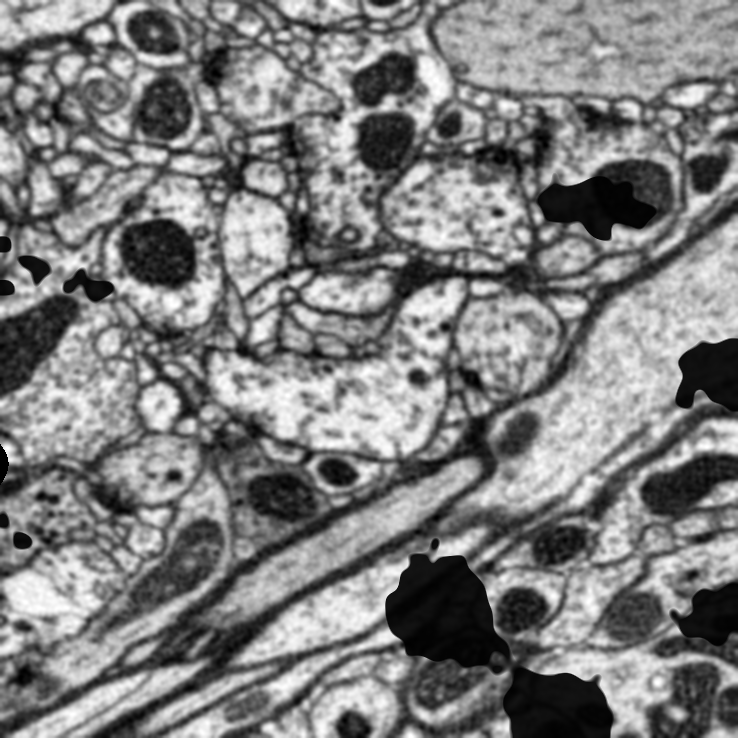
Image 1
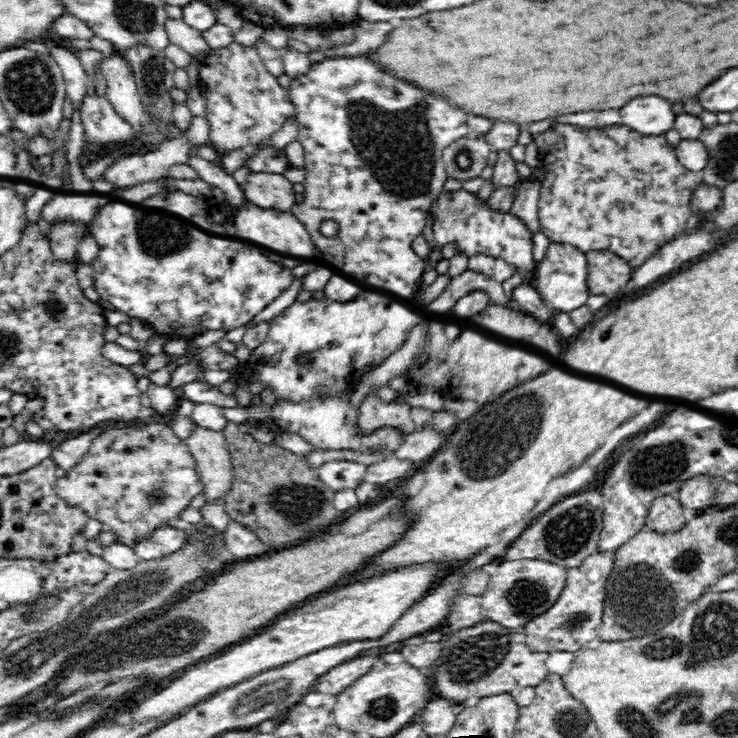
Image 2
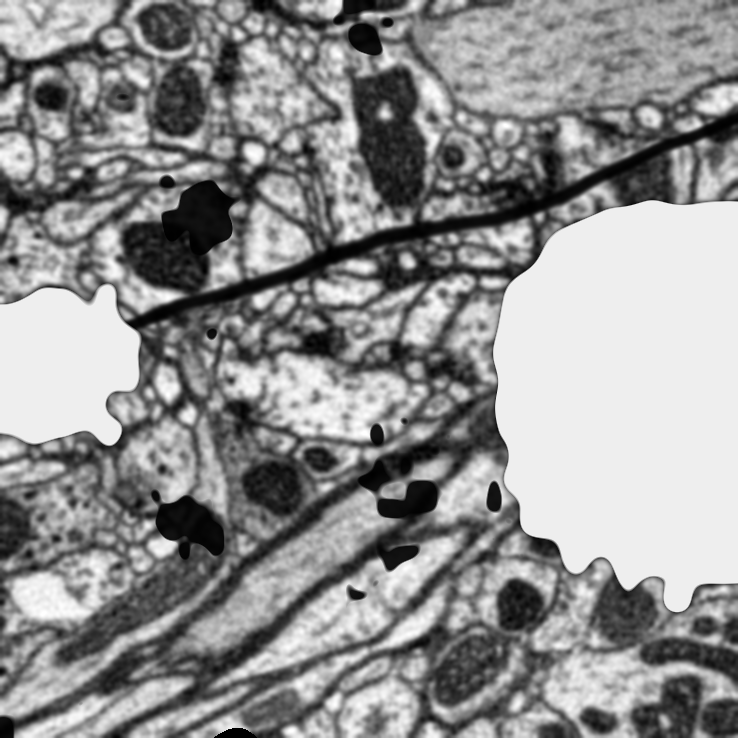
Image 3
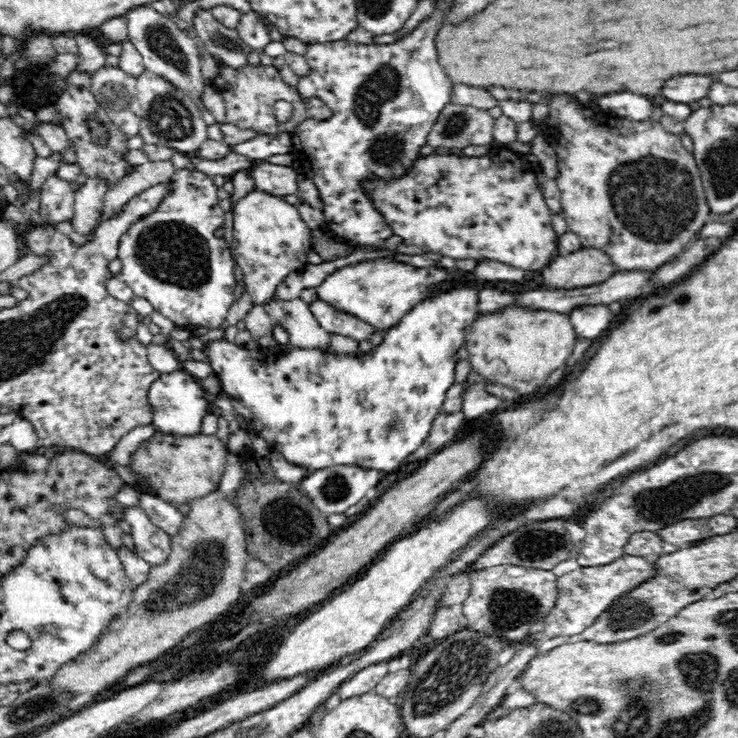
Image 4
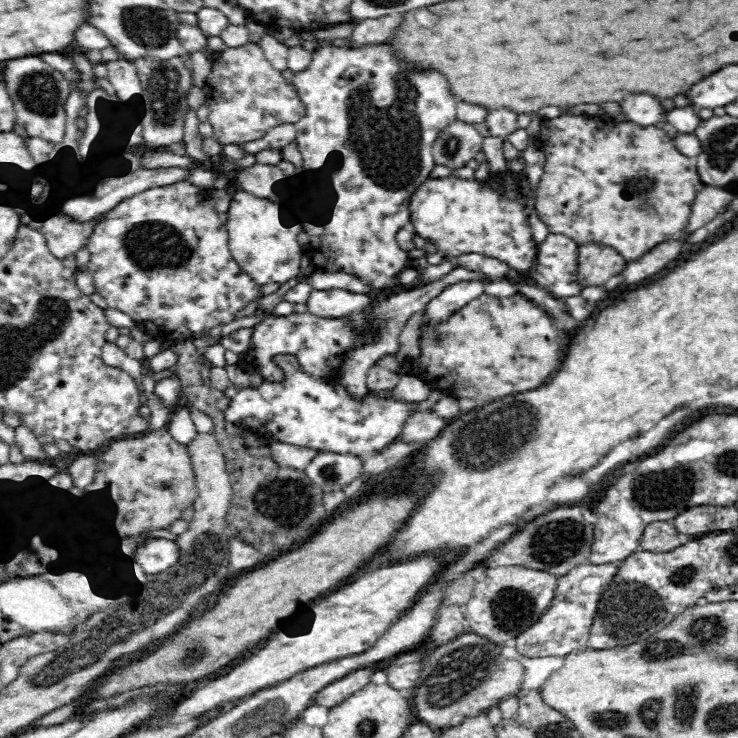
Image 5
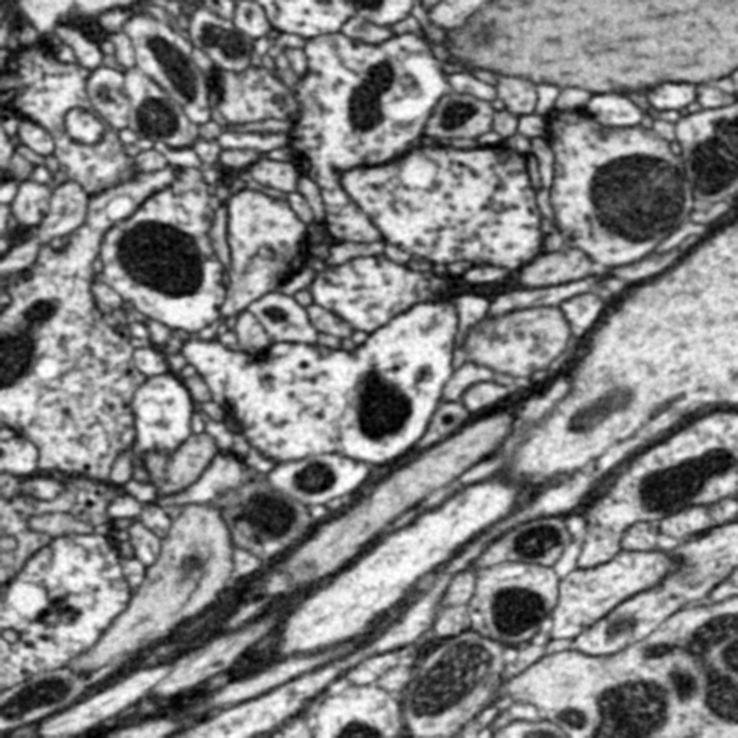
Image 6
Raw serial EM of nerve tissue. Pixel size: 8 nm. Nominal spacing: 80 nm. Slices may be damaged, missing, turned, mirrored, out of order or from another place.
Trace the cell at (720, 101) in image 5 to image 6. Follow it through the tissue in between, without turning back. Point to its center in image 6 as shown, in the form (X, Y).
(668, 97)

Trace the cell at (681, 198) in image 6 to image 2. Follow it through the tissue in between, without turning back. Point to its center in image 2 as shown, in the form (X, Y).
(609, 189)

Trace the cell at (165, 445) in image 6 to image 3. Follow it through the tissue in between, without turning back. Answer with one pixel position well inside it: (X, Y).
(167, 381)

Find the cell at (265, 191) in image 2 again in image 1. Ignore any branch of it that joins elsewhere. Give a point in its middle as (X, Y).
(269, 179)

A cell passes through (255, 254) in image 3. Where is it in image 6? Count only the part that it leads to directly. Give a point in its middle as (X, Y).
(256, 221)

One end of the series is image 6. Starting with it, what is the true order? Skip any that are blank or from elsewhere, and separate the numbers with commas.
6, 4, 1, 3, 5, 2

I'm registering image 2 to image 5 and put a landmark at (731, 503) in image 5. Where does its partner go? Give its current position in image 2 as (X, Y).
(731, 473)

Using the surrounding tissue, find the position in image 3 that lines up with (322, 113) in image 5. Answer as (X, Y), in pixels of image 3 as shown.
(333, 116)

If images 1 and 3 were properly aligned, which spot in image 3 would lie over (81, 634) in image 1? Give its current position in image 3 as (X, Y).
(79, 636)

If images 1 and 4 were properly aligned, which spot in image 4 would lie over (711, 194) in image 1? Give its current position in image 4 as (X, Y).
(733, 199)

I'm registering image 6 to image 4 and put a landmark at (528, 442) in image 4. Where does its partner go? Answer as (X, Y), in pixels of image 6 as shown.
(532, 431)

